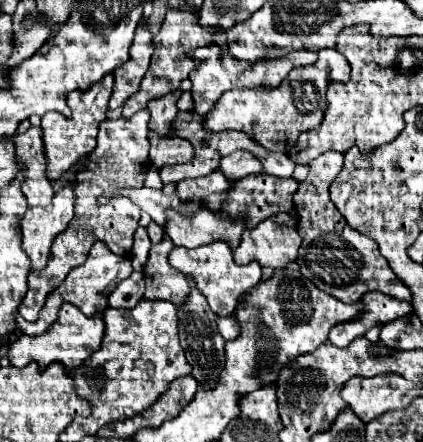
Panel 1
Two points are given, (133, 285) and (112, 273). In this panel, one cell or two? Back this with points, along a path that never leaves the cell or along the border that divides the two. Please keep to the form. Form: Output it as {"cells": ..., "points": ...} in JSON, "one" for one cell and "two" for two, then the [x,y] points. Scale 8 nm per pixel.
{"cells":"two","points":[[109,307],[109,295],[117,288],[121,281],[127,279],[134,271]]}

